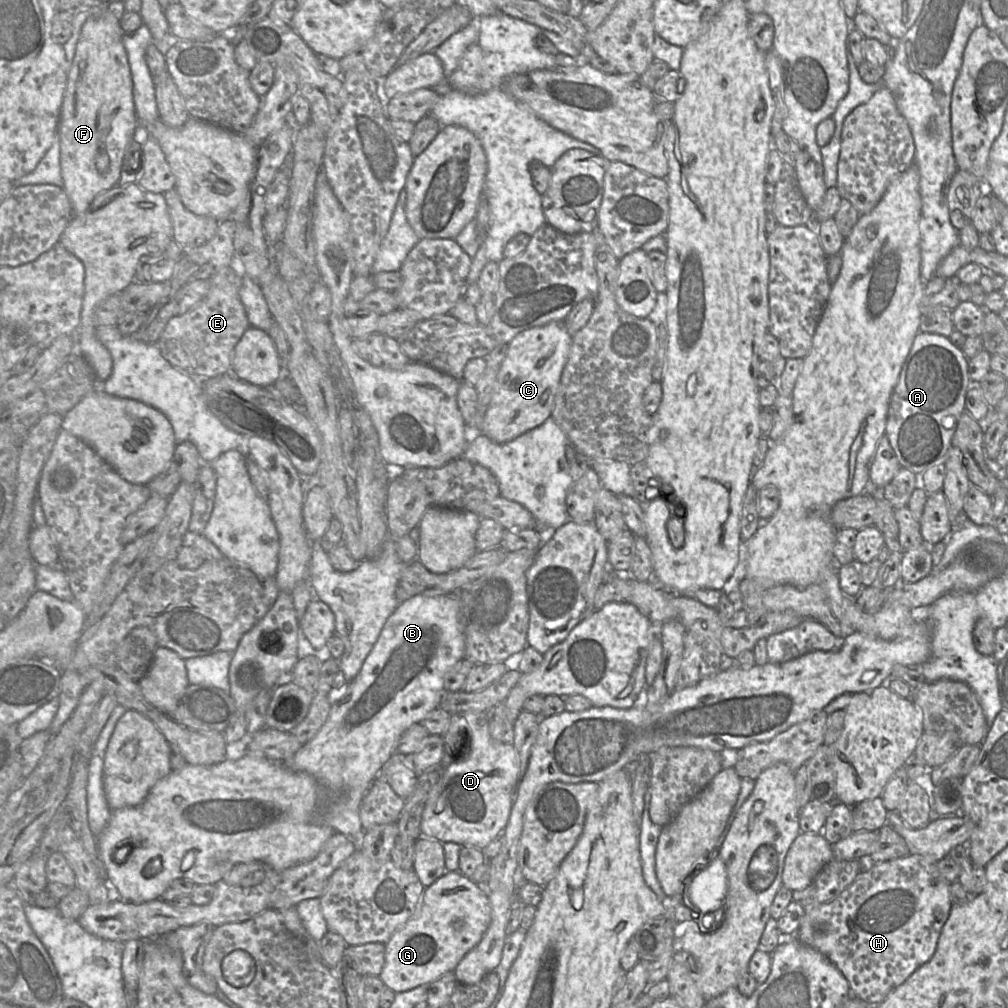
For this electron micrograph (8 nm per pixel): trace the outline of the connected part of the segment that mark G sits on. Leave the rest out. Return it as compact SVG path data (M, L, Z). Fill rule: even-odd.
M446 871L425 888L412 917L385 944L385 962L378 976L395 993L430 984L441 975L454 971L460 960L481 941L490 922L491 906L485 892L459 871Z

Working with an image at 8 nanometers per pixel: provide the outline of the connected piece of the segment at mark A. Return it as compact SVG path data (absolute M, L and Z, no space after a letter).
M921 331L916 335L891 395L885 430L901 467L921 474L931 466L944 463L944 457L952 446L958 421L966 410L967 390L973 383L968 371L968 361L963 351L949 337Z

